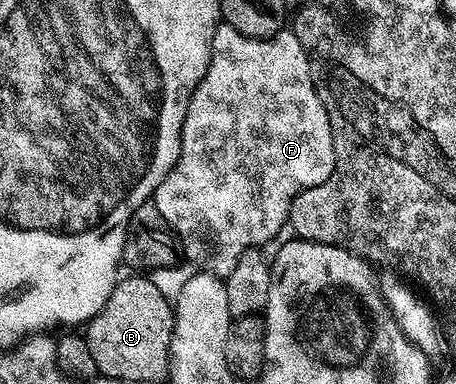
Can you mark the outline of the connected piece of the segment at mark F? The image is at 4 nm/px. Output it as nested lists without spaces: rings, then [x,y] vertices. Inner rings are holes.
[[[223,22],[217,23],[212,35],[212,53],[208,69],[188,97],[188,109],[184,115],[180,135],[178,162],[174,162],[170,174],[166,174],[166,178],[157,186],[154,193],[154,202],[162,218],[178,237],[183,259],[197,269],[212,272],[221,278],[228,276],[230,270],[234,270],[234,262],[238,262],[238,258],[245,250],[264,246],[267,240],[272,240],[279,234],[280,227],[285,227],[292,200],[302,189],[318,186],[332,176],[334,166],[338,163],[338,147],[336,148],[335,142],[332,141],[332,120],[328,117],[328,112],[324,109],[315,86],[312,85],[311,63],[313,64],[310,53],[304,49],[302,42],[298,42],[298,38],[290,30],[278,32],[266,40],[259,40],[243,36],[238,30],[234,30],[234,26]]]

